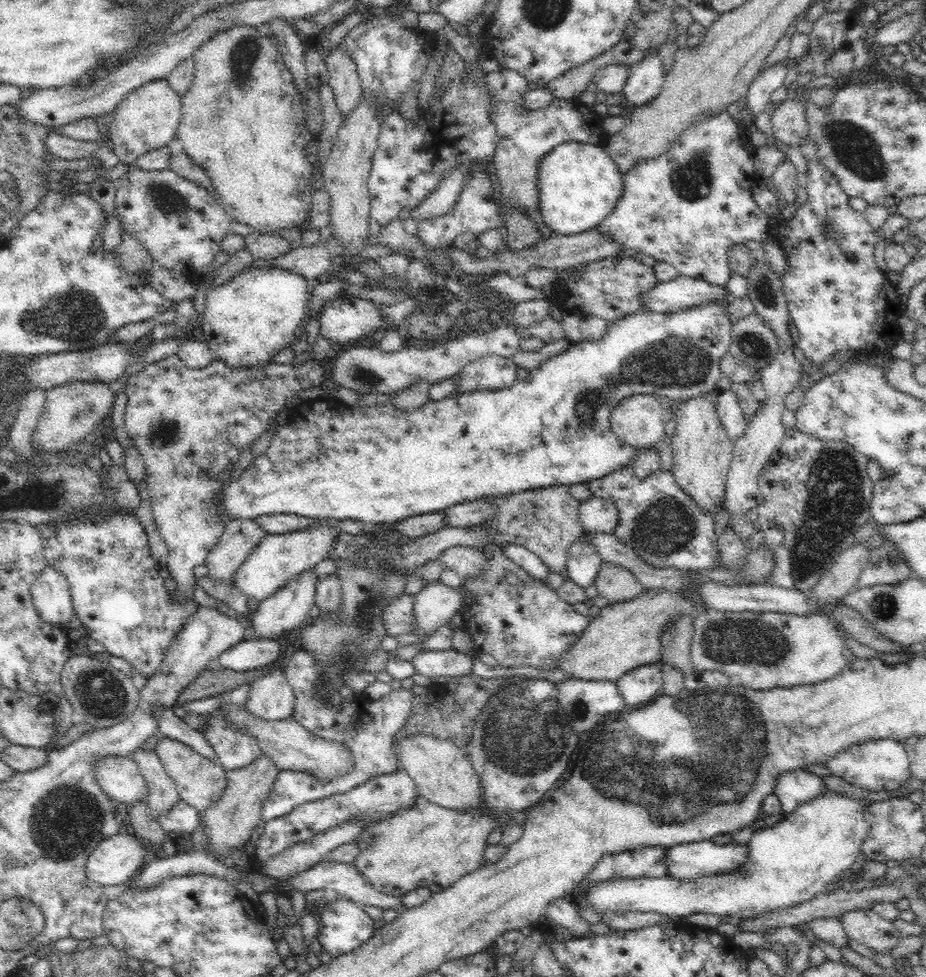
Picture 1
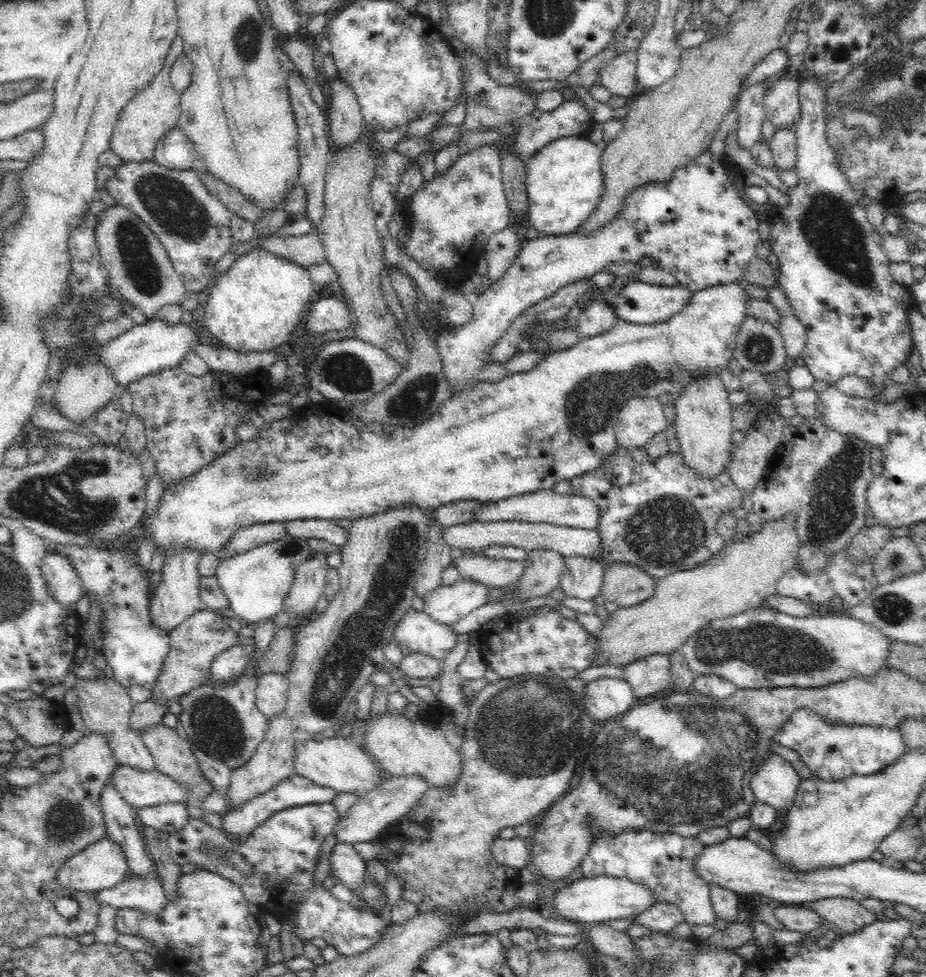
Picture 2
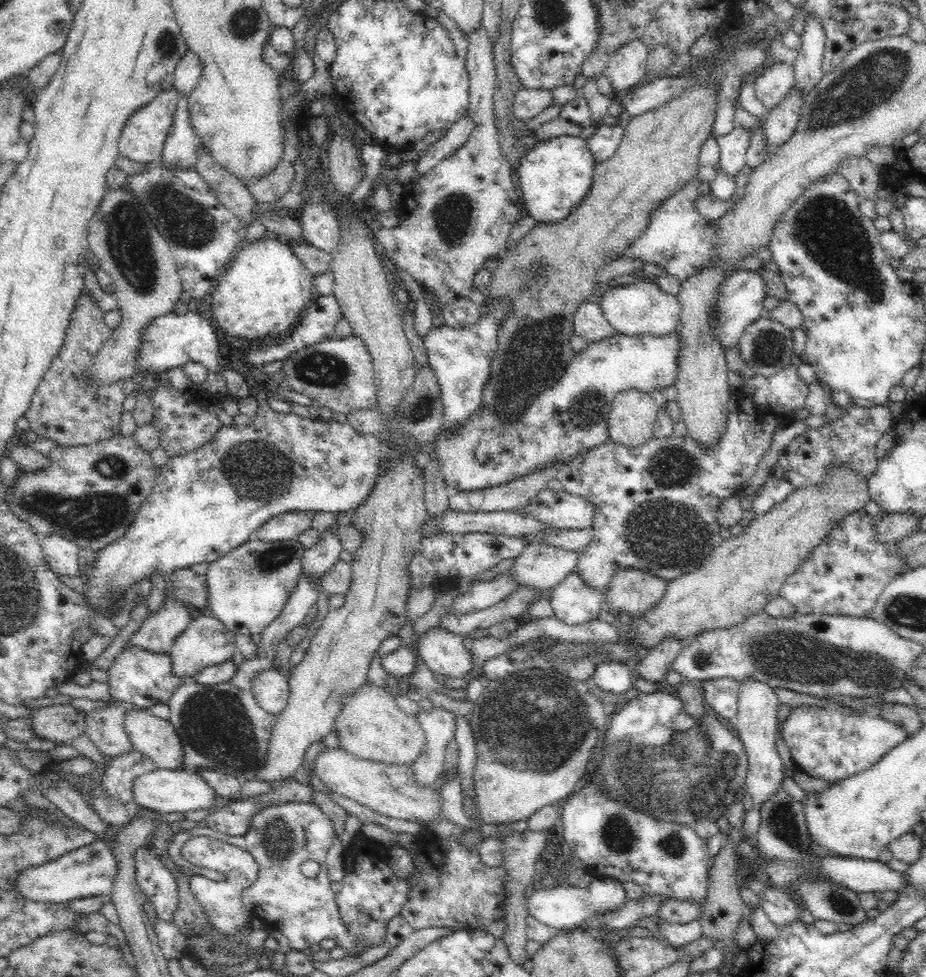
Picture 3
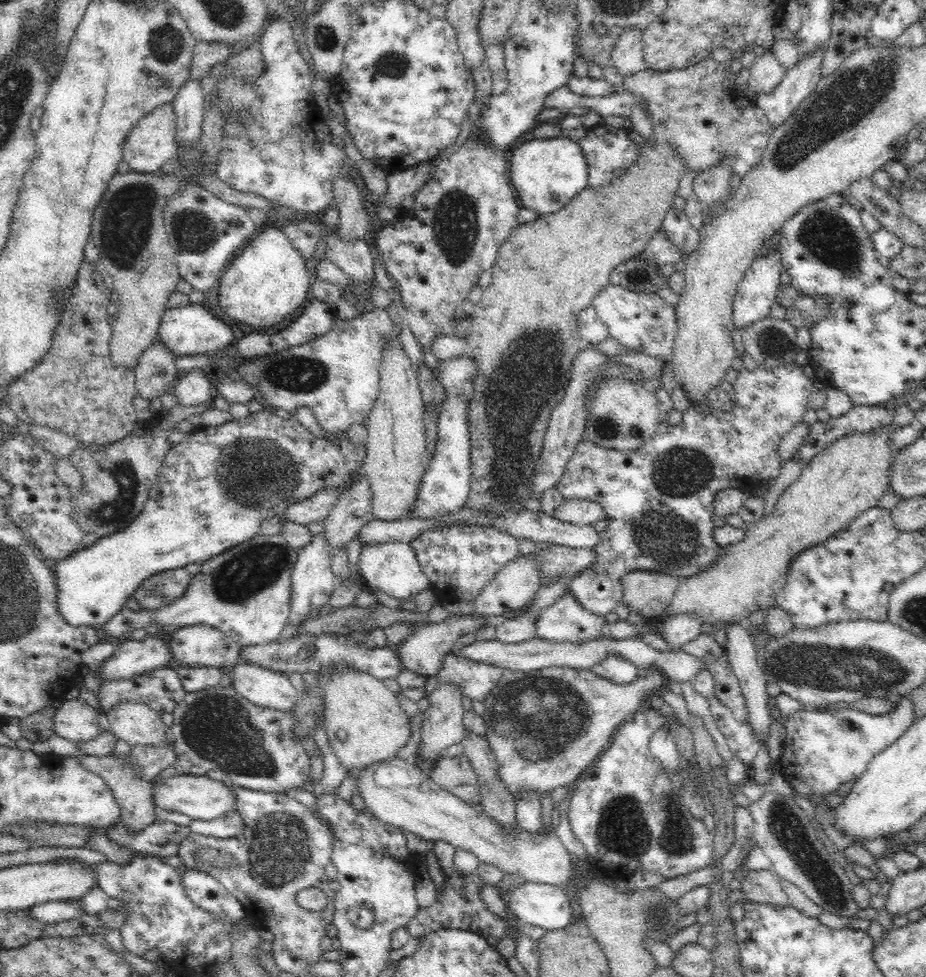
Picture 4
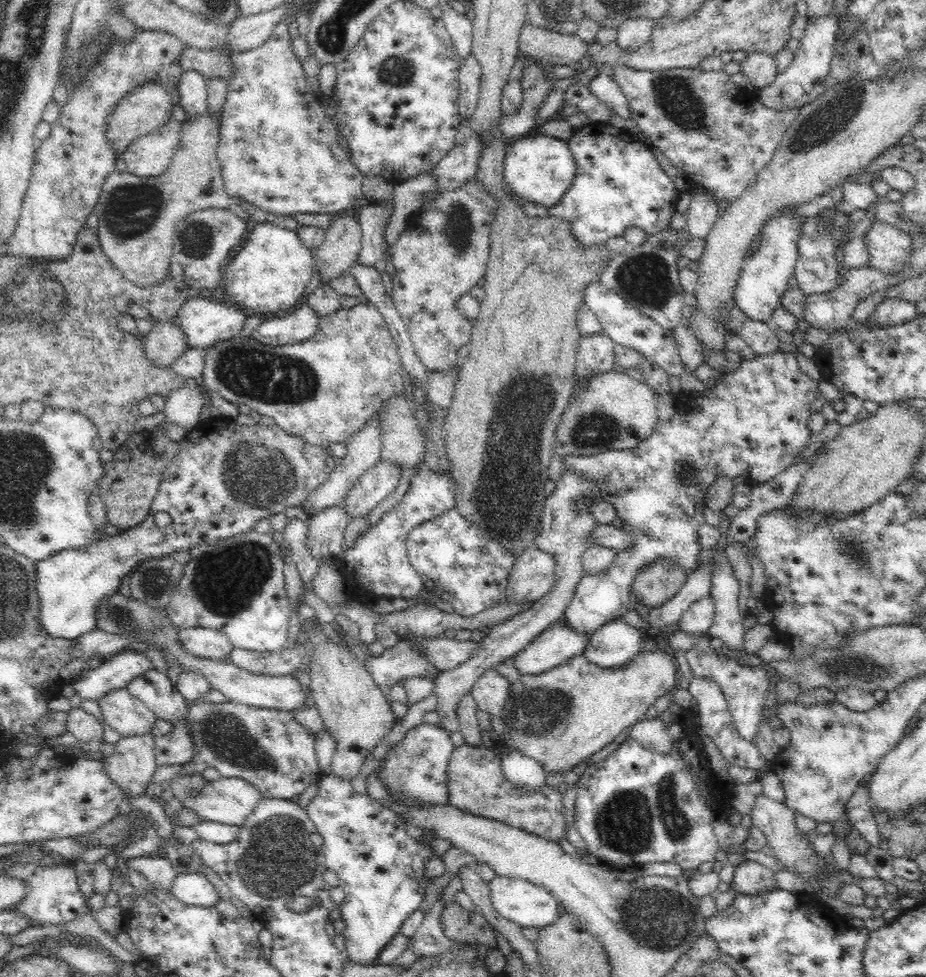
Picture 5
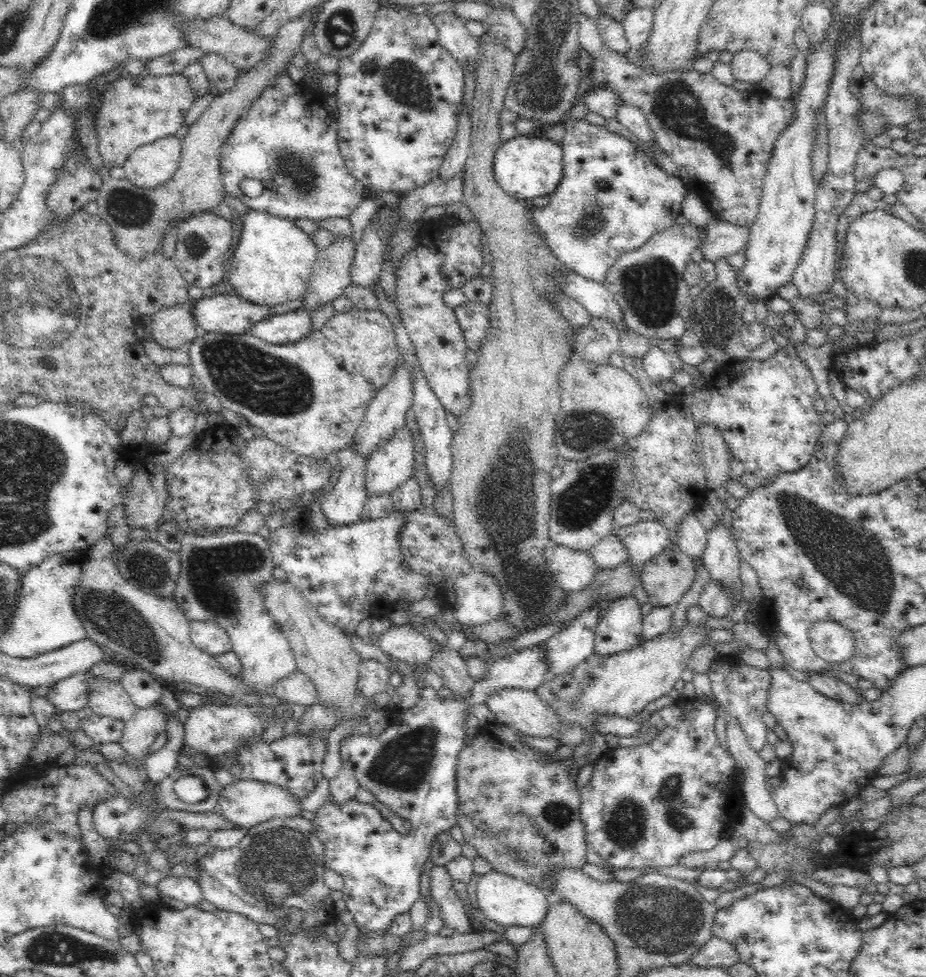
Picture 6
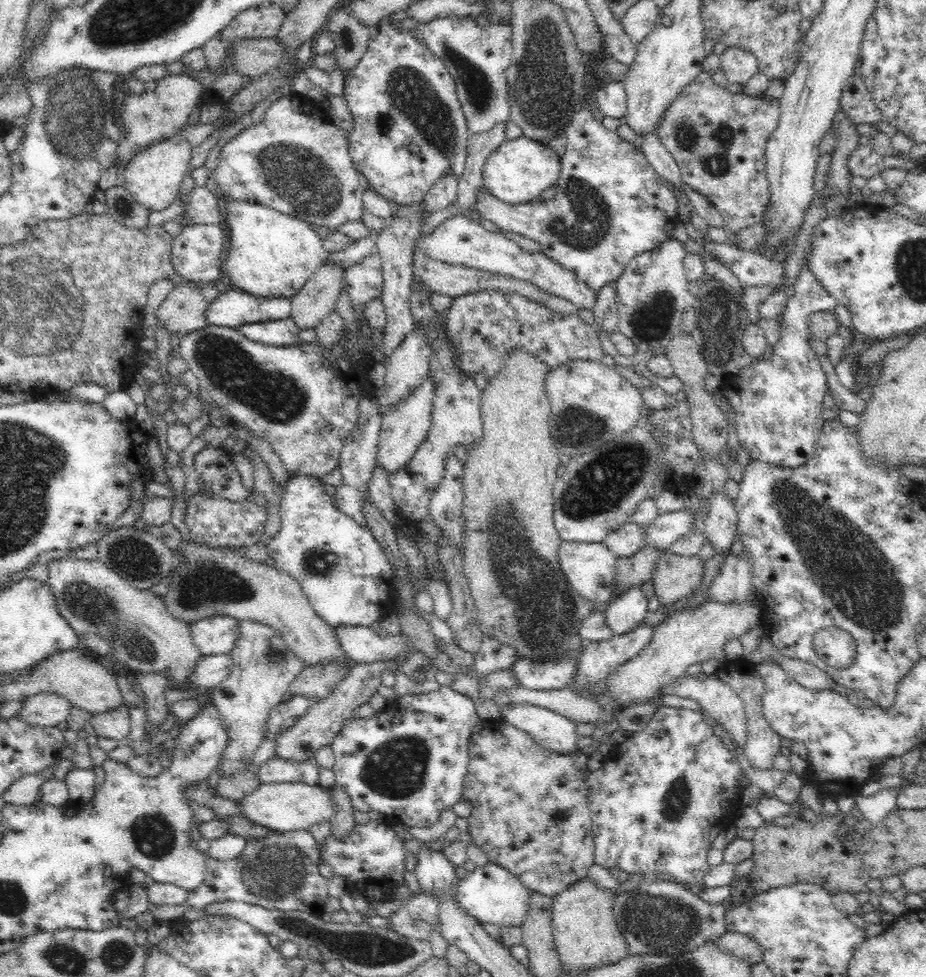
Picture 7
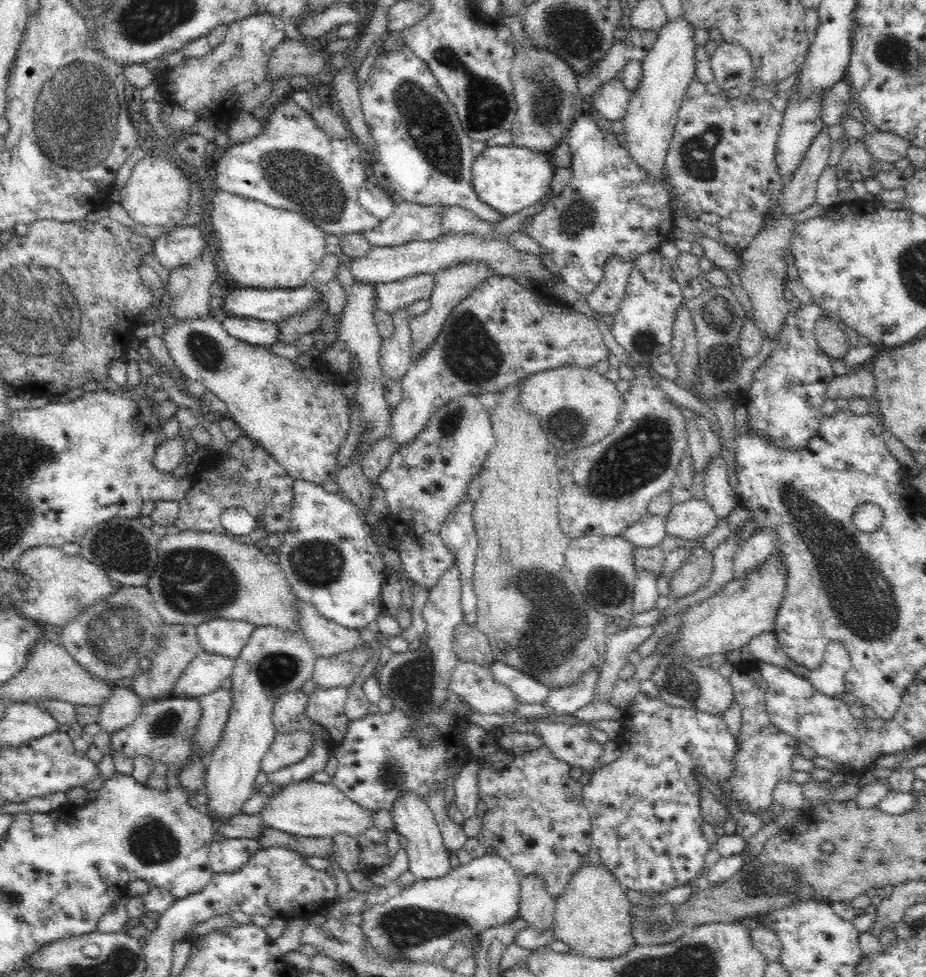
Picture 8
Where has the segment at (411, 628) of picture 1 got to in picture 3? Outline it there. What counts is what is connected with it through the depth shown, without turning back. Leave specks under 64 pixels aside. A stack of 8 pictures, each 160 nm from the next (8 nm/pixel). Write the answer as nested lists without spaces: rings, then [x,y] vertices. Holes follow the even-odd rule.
[[[434,627],[418,638],[418,654],[434,674],[444,678],[462,678],[470,673],[470,680],[486,678],[483,666],[475,670],[471,652],[463,645],[464,639],[462,635]]]

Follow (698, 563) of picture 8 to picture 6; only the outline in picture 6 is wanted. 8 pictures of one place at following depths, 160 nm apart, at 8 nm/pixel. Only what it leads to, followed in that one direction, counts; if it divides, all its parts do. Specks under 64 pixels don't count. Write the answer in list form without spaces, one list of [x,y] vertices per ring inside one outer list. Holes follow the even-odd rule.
[[[669,547],[654,555],[641,570],[641,584],[654,607],[675,605],[686,594],[696,570],[695,559]]]

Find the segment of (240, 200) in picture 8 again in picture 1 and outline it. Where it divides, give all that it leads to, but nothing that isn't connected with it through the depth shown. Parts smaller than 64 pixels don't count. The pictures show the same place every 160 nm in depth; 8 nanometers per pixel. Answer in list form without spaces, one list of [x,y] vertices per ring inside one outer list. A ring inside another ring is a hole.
[[[251,266],[209,291],[206,311],[200,316],[204,339],[217,360],[223,360],[232,368],[270,363],[276,352],[284,350],[299,337],[299,331],[307,321],[311,287],[312,283],[296,272]]]

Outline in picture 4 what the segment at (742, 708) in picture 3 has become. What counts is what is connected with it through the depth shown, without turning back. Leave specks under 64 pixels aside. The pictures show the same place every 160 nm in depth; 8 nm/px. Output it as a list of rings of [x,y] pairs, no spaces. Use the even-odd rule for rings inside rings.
[[[742,622],[726,624],[724,633],[726,633],[726,646],[724,649],[727,659],[730,666],[734,669],[734,674],[738,677],[740,688],[745,698],[745,710],[748,711],[748,726],[752,728],[754,735],[760,740],[765,735],[769,736],[771,718],[768,711],[769,695],[766,693],[767,680],[757,663],[757,649],[747,627],[742,625]]]

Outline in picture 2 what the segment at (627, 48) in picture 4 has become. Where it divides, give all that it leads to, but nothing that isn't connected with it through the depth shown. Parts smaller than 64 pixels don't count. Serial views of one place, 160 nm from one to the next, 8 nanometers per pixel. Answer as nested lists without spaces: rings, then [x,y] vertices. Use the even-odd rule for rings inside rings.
[[[630,50],[613,57],[606,66],[599,70],[599,84],[605,86],[612,95],[630,96],[638,88],[637,83],[637,50]]]

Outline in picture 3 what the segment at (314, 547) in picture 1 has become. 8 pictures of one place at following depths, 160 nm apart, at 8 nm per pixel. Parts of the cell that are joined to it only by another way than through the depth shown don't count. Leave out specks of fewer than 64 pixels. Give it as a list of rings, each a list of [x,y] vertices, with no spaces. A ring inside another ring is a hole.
[[[252,535],[248,542],[213,560],[207,569],[206,607],[234,634],[261,634],[282,612],[302,571],[304,548],[298,539],[266,542]]]

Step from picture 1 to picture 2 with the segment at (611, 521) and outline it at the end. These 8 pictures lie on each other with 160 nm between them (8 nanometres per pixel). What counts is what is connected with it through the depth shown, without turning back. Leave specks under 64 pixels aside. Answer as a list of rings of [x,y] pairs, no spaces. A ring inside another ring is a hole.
[[[553,488],[532,493],[519,494],[484,505],[476,516],[479,522],[521,521],[530,523],[548,523],[570,528],[594,530],[598,526],[600,514],[594,501],[572,494],[558,494]]]

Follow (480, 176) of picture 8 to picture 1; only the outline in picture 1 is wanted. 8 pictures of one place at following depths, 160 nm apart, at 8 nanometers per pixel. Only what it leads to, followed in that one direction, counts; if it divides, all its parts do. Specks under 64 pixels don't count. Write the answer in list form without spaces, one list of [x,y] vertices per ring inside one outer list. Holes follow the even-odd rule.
[[[570,140],[556,145],[548,151],[538,164],[536,185],[538,185],[538,209],[542,215],[542,222],[550,232],[556,235],[572,235],[586,232],[602,220],[616,206],[616,200],[622,196],[623,177],[616,167],[616,163],[606,155],[602,144],[578,142]]]

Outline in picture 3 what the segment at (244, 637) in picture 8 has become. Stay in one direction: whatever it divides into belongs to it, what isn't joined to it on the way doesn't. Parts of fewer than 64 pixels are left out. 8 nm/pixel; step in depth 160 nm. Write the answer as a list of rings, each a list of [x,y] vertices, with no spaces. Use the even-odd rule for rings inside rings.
[[[198,616],[175,638],[168,655],[173,662],[173,673],[186,681],[204,667],[232,659],[236,650],[235,634],[222,622],[212,616]]]

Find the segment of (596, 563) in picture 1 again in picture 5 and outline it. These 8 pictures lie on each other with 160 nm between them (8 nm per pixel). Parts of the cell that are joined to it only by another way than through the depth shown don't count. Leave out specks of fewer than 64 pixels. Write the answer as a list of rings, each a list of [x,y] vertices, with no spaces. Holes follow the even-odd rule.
[[[558,619],[512,658],[512,666],[523,675],[537,675],[583,654],[589,636],[582,635]]]

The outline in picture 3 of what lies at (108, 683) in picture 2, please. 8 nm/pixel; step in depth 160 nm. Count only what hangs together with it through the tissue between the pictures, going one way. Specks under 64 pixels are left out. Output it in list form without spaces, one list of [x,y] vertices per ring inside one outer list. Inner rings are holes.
[[[120,701],[114,705],[105,706],[88,714],[86,722],[86,735],[90,741],[107,758],[133,750],[133,745],[124,729],[124,716],[126,709]]]

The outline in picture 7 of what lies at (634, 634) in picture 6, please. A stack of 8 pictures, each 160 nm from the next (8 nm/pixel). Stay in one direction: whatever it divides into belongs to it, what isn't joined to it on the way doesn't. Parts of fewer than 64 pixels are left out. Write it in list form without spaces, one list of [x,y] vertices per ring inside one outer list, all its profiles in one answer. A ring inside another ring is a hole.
[[[642,584],[632,586],[616,596],[605,607],[606,624],[615,635],[630,632],[642,625],[649,611],[648,597],[642,591]]]

